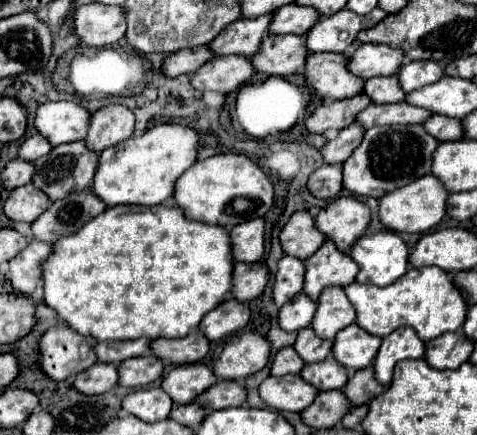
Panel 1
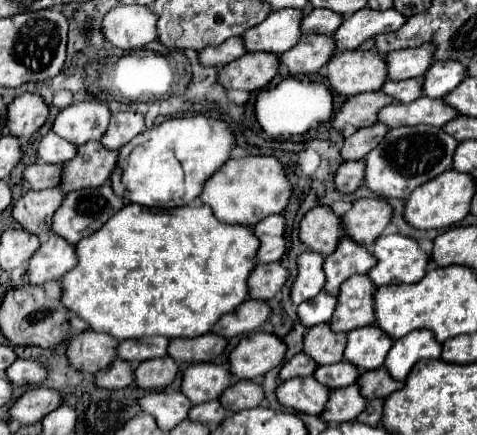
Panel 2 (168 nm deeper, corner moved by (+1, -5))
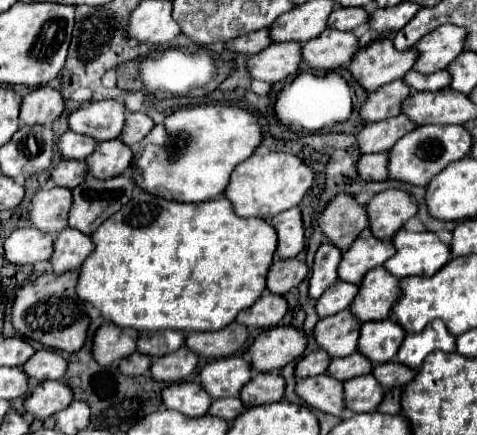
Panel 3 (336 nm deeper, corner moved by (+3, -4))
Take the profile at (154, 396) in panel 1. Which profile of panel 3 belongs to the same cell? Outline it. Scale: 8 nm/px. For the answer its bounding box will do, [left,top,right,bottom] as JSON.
[162,382,212,418]

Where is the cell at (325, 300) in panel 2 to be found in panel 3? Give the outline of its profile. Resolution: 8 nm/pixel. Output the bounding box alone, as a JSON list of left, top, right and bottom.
[316,280,358,316]

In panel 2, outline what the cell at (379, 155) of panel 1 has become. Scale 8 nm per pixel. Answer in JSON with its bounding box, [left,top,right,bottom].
[362,125,458,199]

